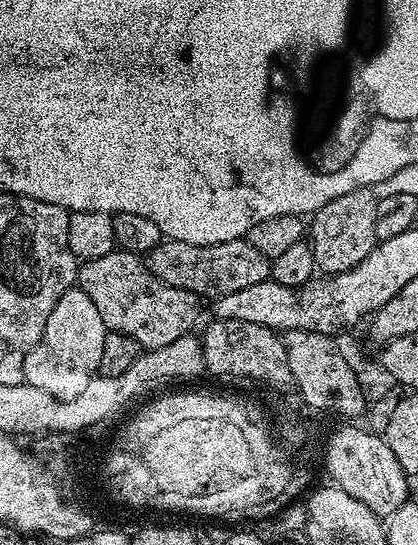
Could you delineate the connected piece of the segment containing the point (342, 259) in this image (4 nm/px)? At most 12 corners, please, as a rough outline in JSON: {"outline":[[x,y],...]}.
{"outline":[[358,188],[313,213],[320,273],[349,270],[377,243],[379,201]]}

